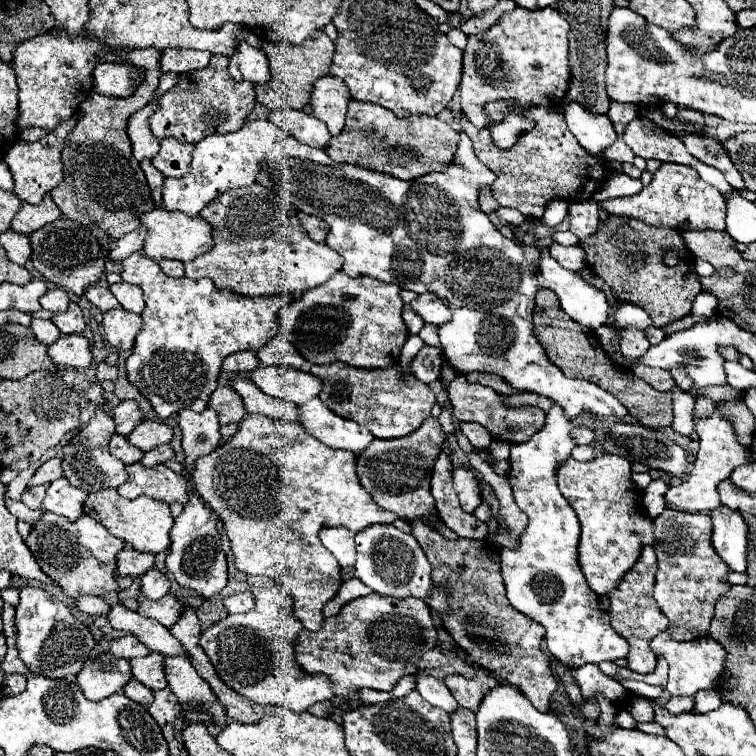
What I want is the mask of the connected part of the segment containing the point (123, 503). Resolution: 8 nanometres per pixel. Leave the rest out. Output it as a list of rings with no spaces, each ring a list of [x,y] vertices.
[[[100,490],[100,492],[92,492],[88,494],[88,498],[84,500],[84,512],[88,516],[92,516],[96,522],[100,522],[102,526],[106,526],[106,530],[110,534],[114,534],[116,538],[124,540],[128,546],[132,546],[138,552],[150,552],[150,554],[158,554],[168,550],[170,546],[170,530],[172,530],[172,516],[170,516],[170,508],[166,502],[158,502],[152,500],[148,496],[140,496],[134,500],[124,500],[116,490]]]

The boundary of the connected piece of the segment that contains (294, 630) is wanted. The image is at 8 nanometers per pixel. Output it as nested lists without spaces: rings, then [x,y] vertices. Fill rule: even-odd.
[[[264,576],[246,578],[256,606],[246,614],[230,614],[202,632],[200,646],[210,658],[222,682],[256,704],[280,704],[294,712],[306,712],[312,704],[335,697],[326,676],[306,676],[294,660],[294,640],[302,624],[292,614],[290,594]]]

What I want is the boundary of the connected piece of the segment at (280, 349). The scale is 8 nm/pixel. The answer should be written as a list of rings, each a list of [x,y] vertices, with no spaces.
[[[282,336],[270,338],[256,354],[258,354],[258,360],[262,366],[302,368],[306,364],[306,360],[296,352],[296,348]]]

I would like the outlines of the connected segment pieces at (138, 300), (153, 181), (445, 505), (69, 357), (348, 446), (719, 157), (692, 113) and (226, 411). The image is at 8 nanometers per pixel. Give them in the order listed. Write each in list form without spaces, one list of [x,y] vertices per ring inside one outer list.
[[[120,282],[120,284],[110,284],[108,286],[110,292],[116,296],[116,300],[120,302],[120,306],[128,312],[140,314],[144,310],[144,298],[138,286],[128,284],[128,282]]]
[[[144,160],[140,162],[140,168],[144,170],[146,174],[146,180],[148,180],[148,186],[150,186],[150,194],[152,194],[152,200],[156,206],[162,206],[162,182],[164,182],[164,176],[162,172],[158,172],[150,160]]]
[[[444,452],[438,456],[434,464],[432,496],[436,500],[440,520],[460,538],[476,538],[476,540],[486,538],[488,526],[484,522],[478,522],[472,514],[466,514],[458,504],[458,496],[452,486],[452,462]]]
[[[82,334],[60,336],[52,346],[48,346],[48,356],[60,368],[88,368],[92,364],[92,352]]]
[[[320,398],[304,402],[298,408],[298,414],[300,414],[298,424],[304,430],[308,430],[316,440],[334,450],[352,450],[358,454],[374,438],[366,428],[358,426],[356,422],[336,416],[332,410],[324,406]]]
[[[682,134],[680,140],[686,144],[686,148],[692,156],[696,156],[698,160],[702,160],[704,164],[708,164],[712,168],[718,168],[726,176],[730,186],[734,186],[736,190],[746,190],[740,172],[736,170],[736,166],[728,158],[728,152],[722,148],[720,142],[706,138],[706,136],[690,136],[690,134]]]
[[[682,108],[682,110],[678,110],[678,114],[676,114],[678,118],[682,118],[682,120],[686,120],[686,122],[692,122],[694,126],[696,126],[696,130],[700,132],[700,128],[704,128],[704,120],[702,120],[702,114],[700,112],[696,112],[696,110],[688,110],[688,108]]]
[[[220,384],[214,394],[210,396],[208,408],[218,412],[218,420],[220,424],[232,424],[232,422],[240,422],[242,416],[246,414],[246,408],[240,400],[240,396],[234,392],[234,388],[230,384]]]

